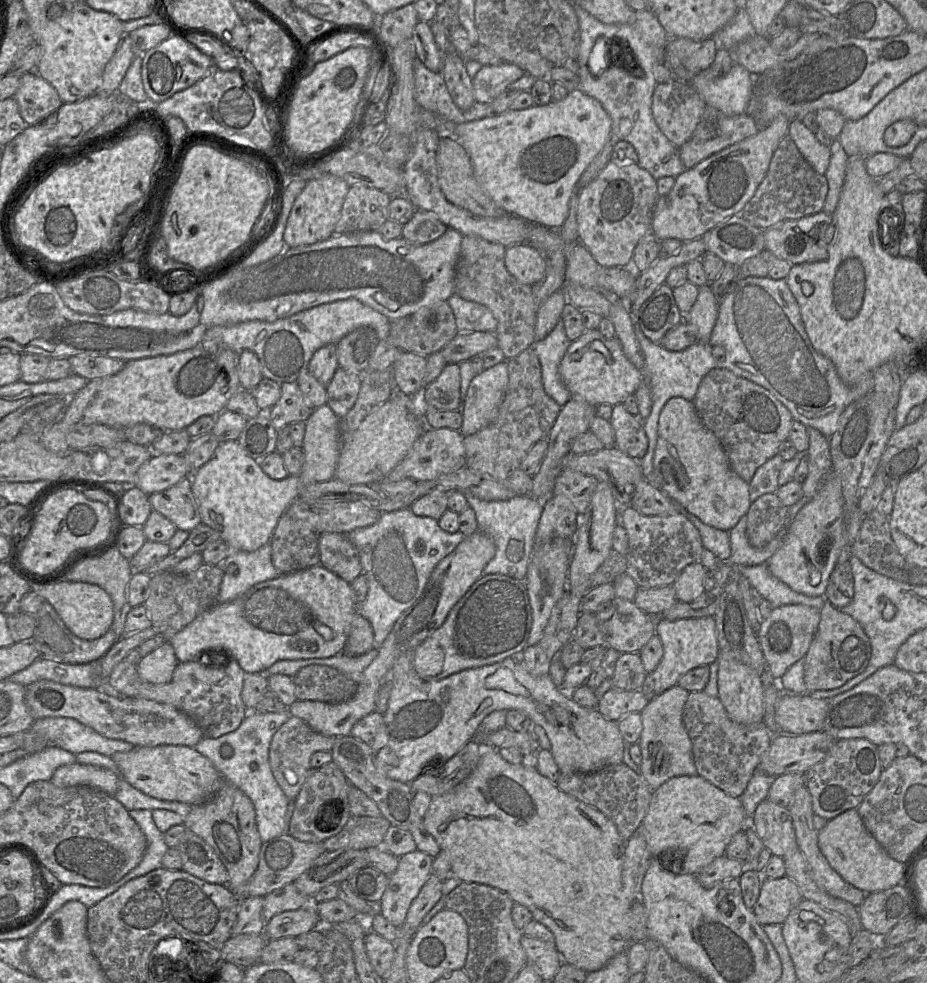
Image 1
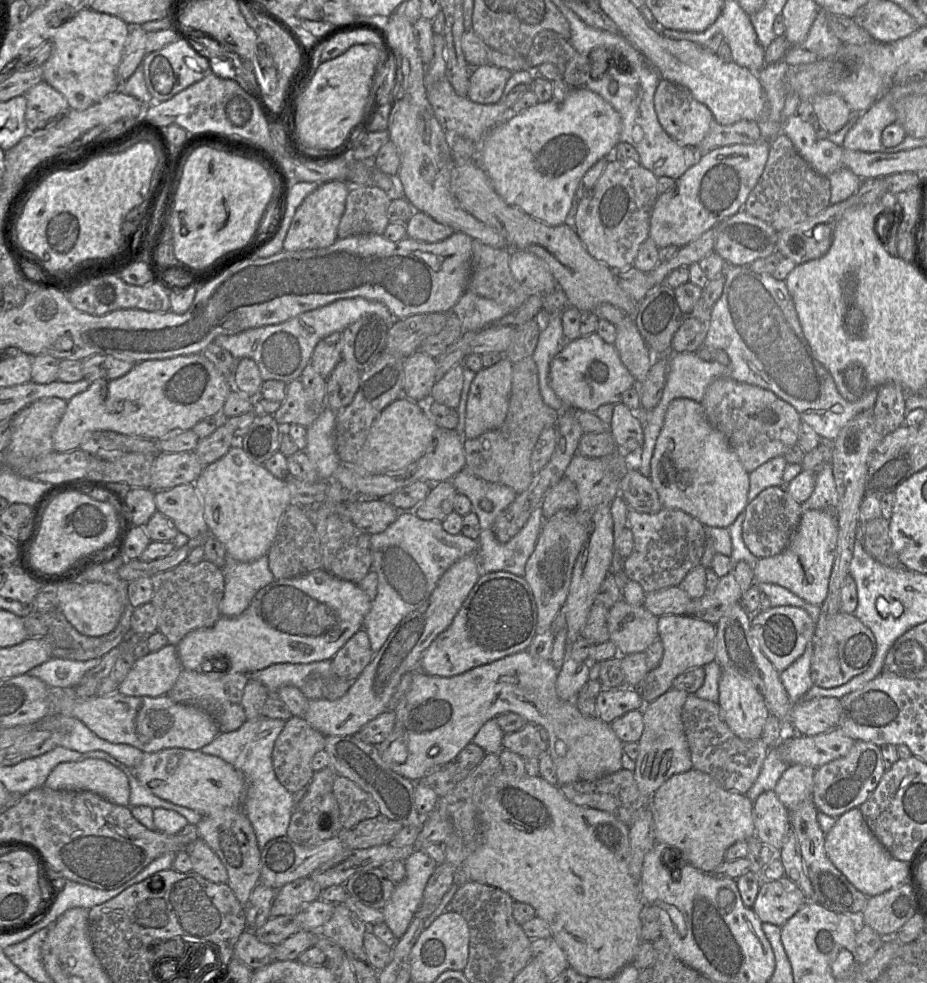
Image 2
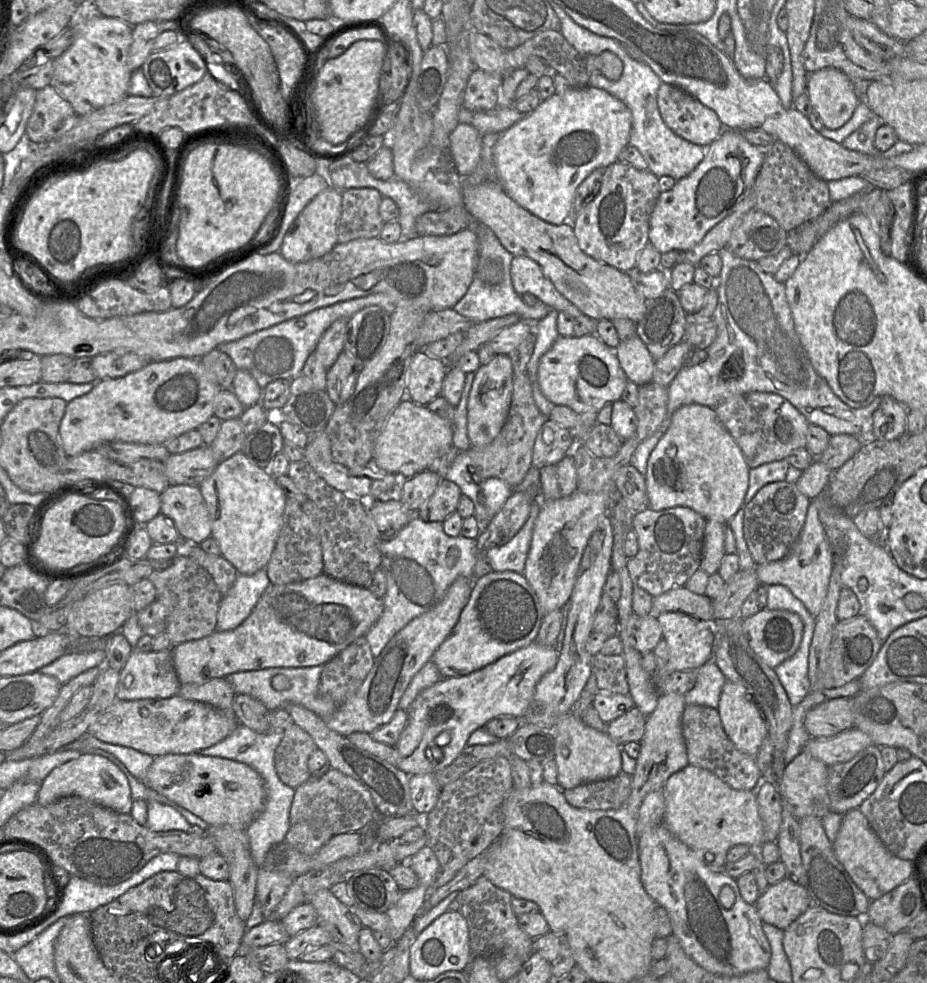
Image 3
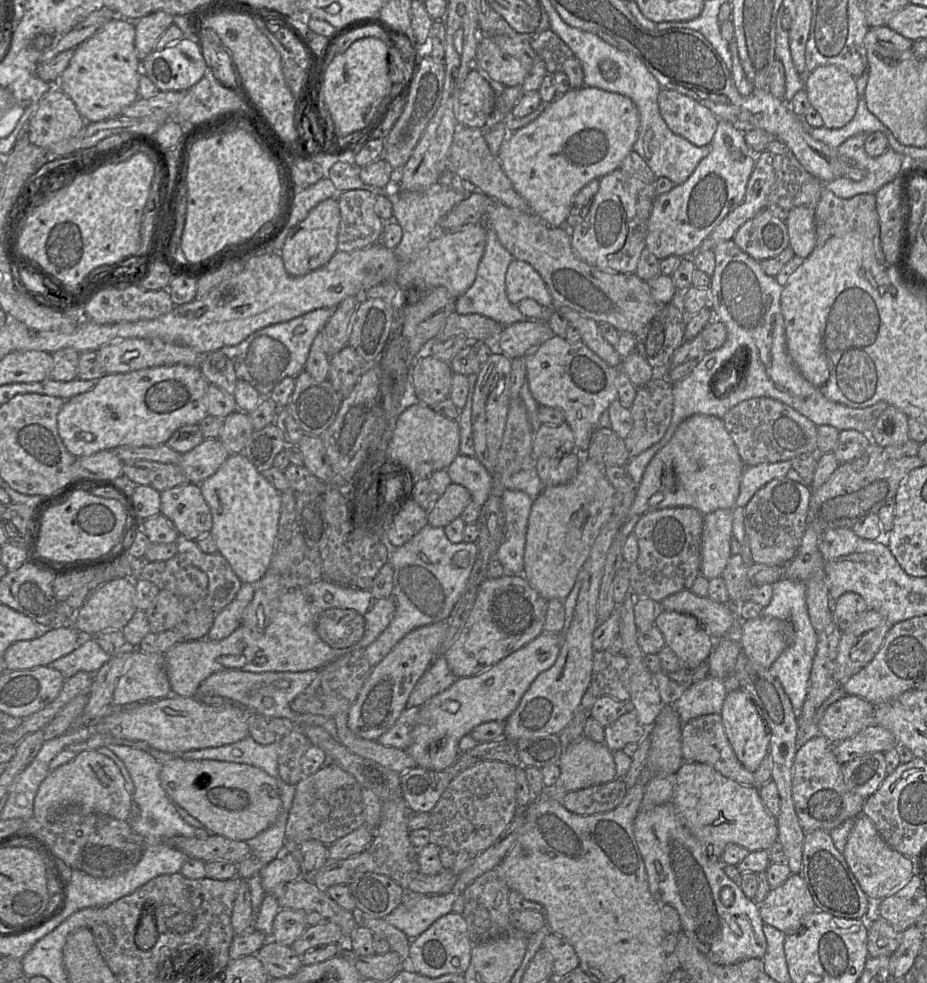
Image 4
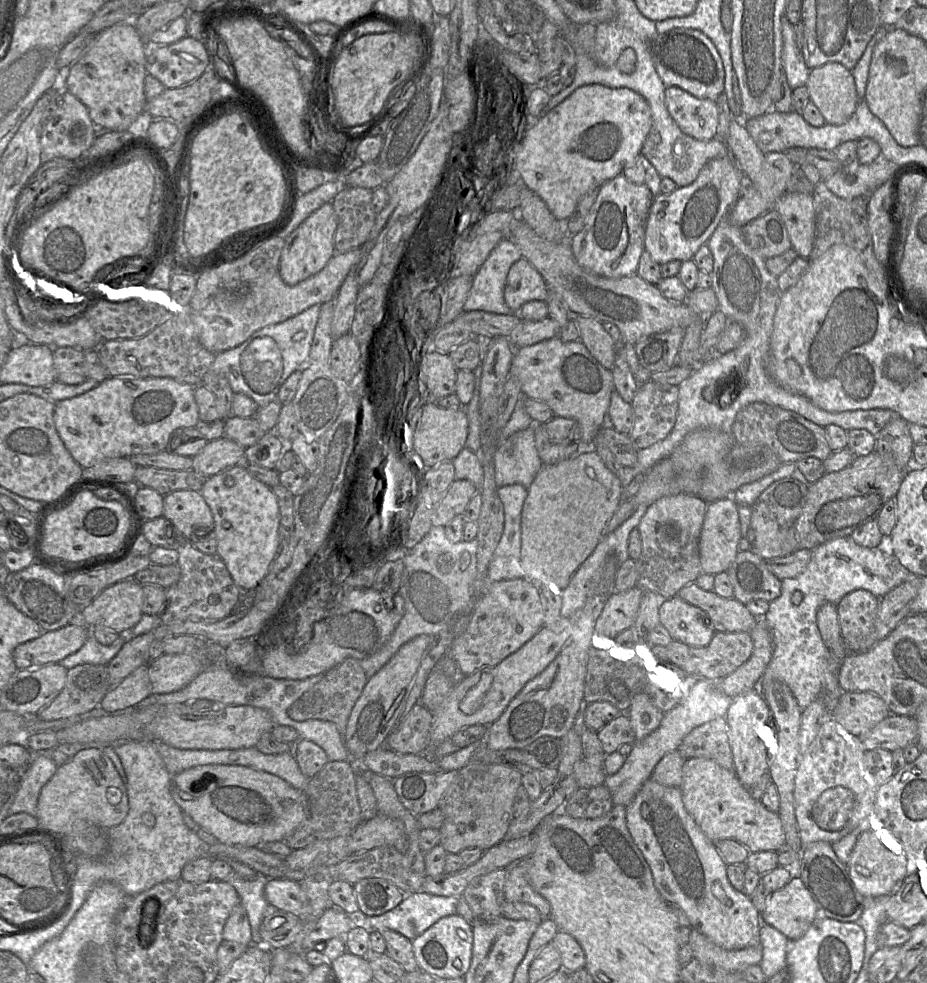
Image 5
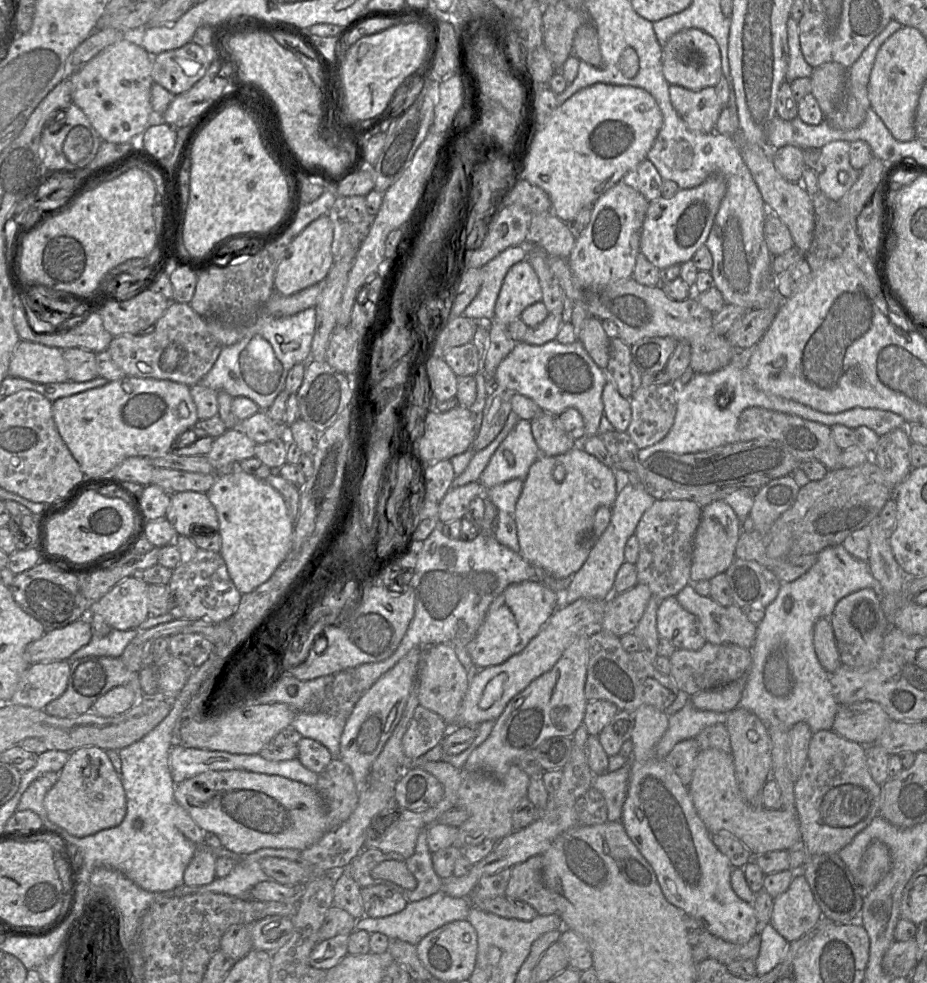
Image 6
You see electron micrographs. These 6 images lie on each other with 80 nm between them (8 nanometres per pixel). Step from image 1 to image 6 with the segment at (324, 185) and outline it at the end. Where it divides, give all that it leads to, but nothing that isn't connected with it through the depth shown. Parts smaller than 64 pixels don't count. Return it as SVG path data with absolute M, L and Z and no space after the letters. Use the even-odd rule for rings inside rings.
M322 215L307 225L289 244L274 277L276 292L290 296L323 281L334 264L331 252L333 223L328 215Z

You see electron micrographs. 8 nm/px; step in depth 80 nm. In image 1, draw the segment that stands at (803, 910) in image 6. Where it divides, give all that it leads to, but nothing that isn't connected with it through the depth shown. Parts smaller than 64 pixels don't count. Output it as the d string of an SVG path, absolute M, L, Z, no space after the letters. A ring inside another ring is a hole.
M786 875L778 879L763 878L752 912L761 926L782 925L802 899L799 887Z

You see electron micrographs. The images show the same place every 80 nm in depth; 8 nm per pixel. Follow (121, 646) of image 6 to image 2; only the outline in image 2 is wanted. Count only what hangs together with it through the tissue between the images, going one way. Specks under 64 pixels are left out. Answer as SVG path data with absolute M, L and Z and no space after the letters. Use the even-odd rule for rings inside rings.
M51 657L26 674L39 678L49 687L75 687L87 671L98 665L100 659L78 661Z

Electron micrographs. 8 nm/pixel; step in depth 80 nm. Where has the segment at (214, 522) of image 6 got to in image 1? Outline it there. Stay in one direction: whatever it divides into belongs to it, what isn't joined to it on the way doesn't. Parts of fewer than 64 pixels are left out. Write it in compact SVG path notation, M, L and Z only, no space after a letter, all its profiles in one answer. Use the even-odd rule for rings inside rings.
M190 476L161 492L149 495L149 502L153 511L161 513L178 529L191 532L202 523Z

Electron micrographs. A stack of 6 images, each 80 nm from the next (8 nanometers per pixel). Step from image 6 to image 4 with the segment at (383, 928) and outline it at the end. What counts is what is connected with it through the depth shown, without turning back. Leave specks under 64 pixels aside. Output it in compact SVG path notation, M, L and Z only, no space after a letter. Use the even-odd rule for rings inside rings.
M405 894L404 901L384 917L410 940L417 938L440 917L450 913L458 894Z

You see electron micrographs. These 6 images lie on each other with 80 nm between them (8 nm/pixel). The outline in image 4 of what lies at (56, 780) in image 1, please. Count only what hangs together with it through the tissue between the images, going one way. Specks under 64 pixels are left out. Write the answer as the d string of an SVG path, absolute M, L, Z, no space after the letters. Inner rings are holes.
M87 750L78 753L72 761L50 772L43 780L34 800L34 818L42 824L47 824L62 808L78 806L117 820L129 821L131 804L132 796L126 790L125 780L117 765L96 750Z

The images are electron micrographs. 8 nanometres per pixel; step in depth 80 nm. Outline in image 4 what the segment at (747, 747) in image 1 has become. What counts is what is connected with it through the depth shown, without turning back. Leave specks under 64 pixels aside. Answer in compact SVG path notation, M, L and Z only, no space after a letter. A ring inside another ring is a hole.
M721 714L699 716L683 725L682 754L685 762L708 764L723 776L739 784L754 787L754 772L747 770L738 760L726 735Z

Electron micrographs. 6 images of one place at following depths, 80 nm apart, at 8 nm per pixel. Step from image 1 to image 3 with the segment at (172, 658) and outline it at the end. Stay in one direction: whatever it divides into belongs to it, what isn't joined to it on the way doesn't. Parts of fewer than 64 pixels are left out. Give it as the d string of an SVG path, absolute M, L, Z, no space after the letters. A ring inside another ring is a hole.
M133 649L120 672L116 699L166 699L177 694L180 685L171 649L159 652Z

